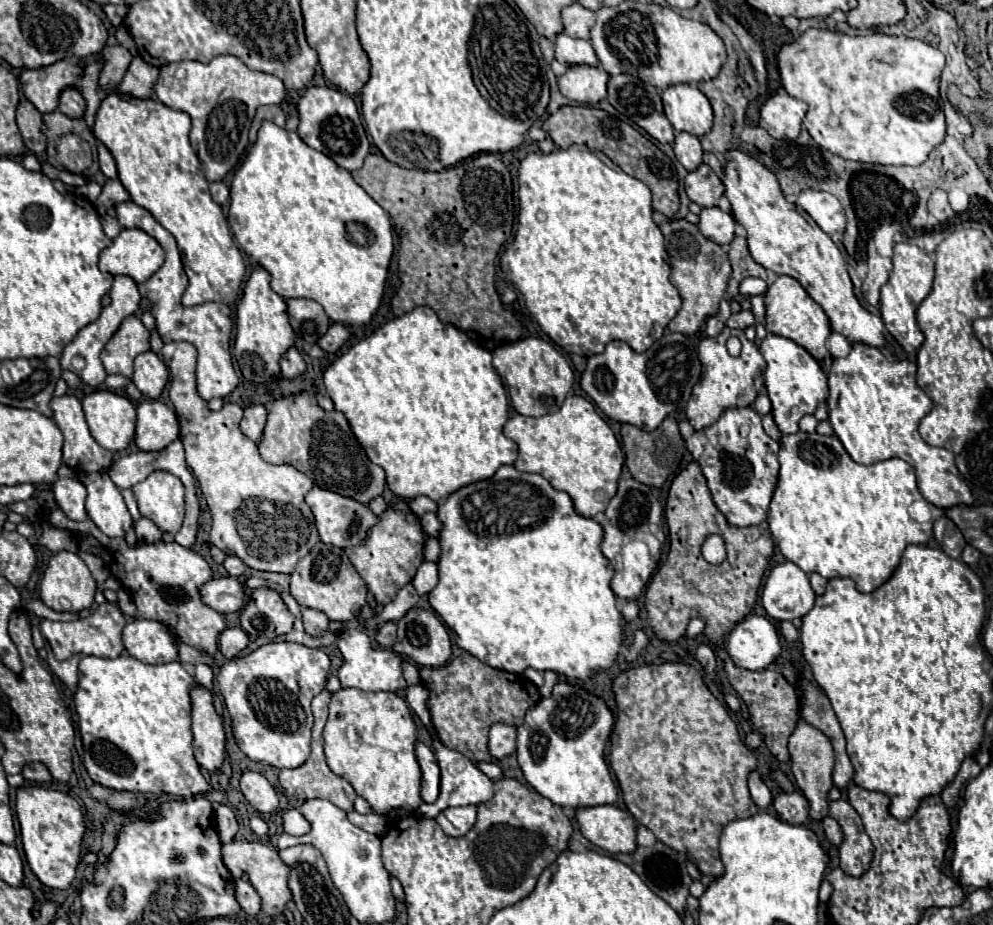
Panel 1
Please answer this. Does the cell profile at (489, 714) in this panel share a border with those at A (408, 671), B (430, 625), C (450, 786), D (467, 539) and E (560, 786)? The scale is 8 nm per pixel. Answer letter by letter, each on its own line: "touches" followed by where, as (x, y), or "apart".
A: touches (419, 675)
B: touches (436, 666)
C: touches (452, 748)
D: touches (492, 666)
E: touches (527, 711)

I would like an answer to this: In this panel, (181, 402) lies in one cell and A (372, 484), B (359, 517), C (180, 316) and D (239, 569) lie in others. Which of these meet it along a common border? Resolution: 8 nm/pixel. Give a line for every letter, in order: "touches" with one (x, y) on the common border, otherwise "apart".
A: touches (285, 464)
B: touches (312, 512)
C: touches (195, 365)
D: touches (240, 559)

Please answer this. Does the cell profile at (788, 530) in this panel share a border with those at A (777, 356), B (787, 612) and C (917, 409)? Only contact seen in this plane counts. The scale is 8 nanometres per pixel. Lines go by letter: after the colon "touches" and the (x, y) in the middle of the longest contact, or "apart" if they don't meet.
A: touches (790, 433)
B: touches (798, 566)
C: touches (880, 460)

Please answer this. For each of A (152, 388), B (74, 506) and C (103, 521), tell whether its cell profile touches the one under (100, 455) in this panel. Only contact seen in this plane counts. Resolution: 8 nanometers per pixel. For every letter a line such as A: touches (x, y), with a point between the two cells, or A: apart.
A: apart
B: touches (68, 466)
C: touches (92, 472)

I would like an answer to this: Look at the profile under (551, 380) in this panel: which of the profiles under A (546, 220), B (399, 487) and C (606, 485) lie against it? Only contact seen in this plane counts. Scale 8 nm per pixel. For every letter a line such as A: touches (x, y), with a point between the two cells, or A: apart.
A: touches (559, 348)
B: touches (501, 378)
C: touches (544, 414)

